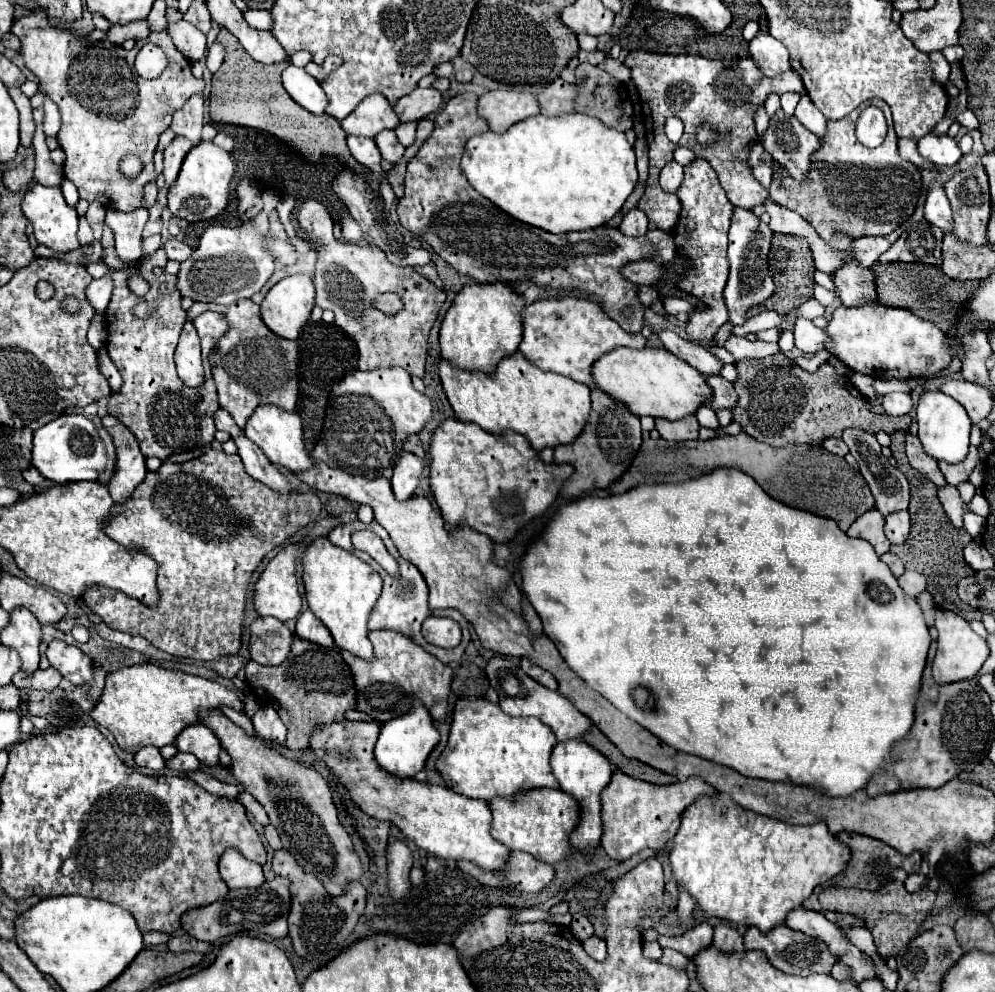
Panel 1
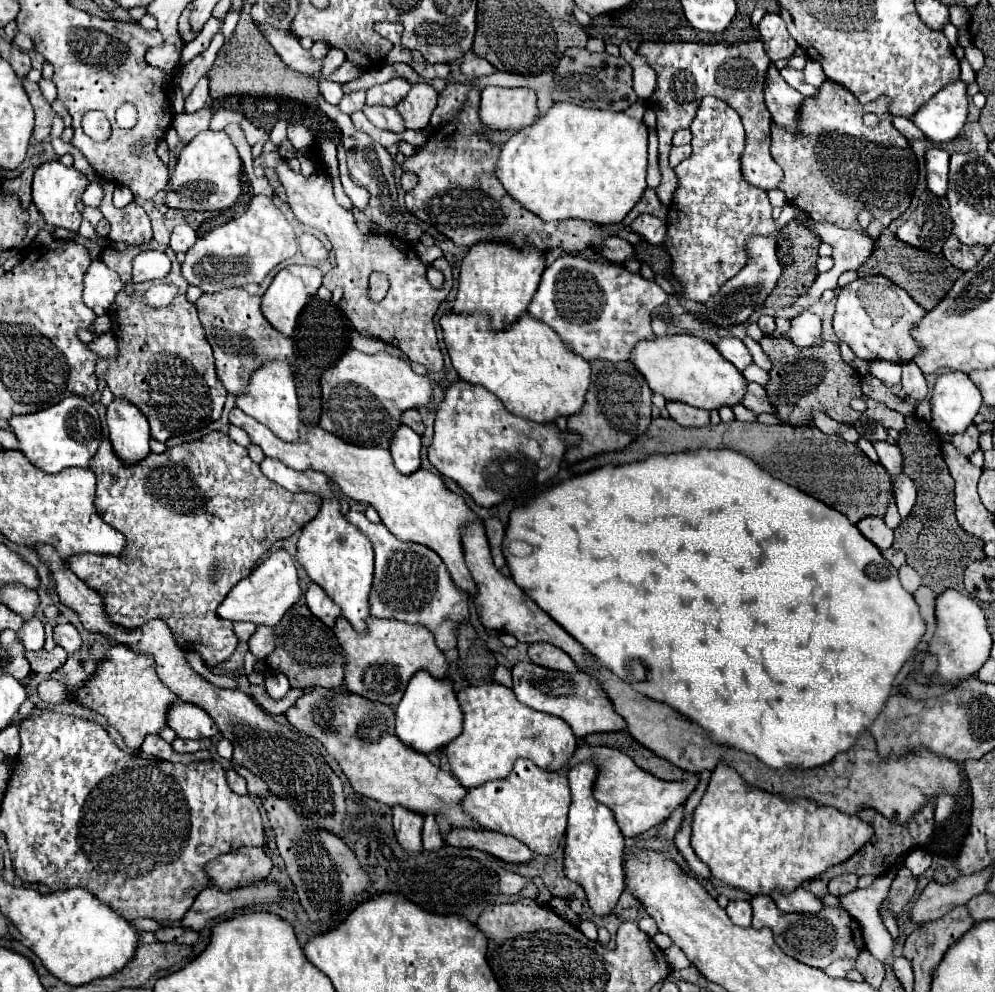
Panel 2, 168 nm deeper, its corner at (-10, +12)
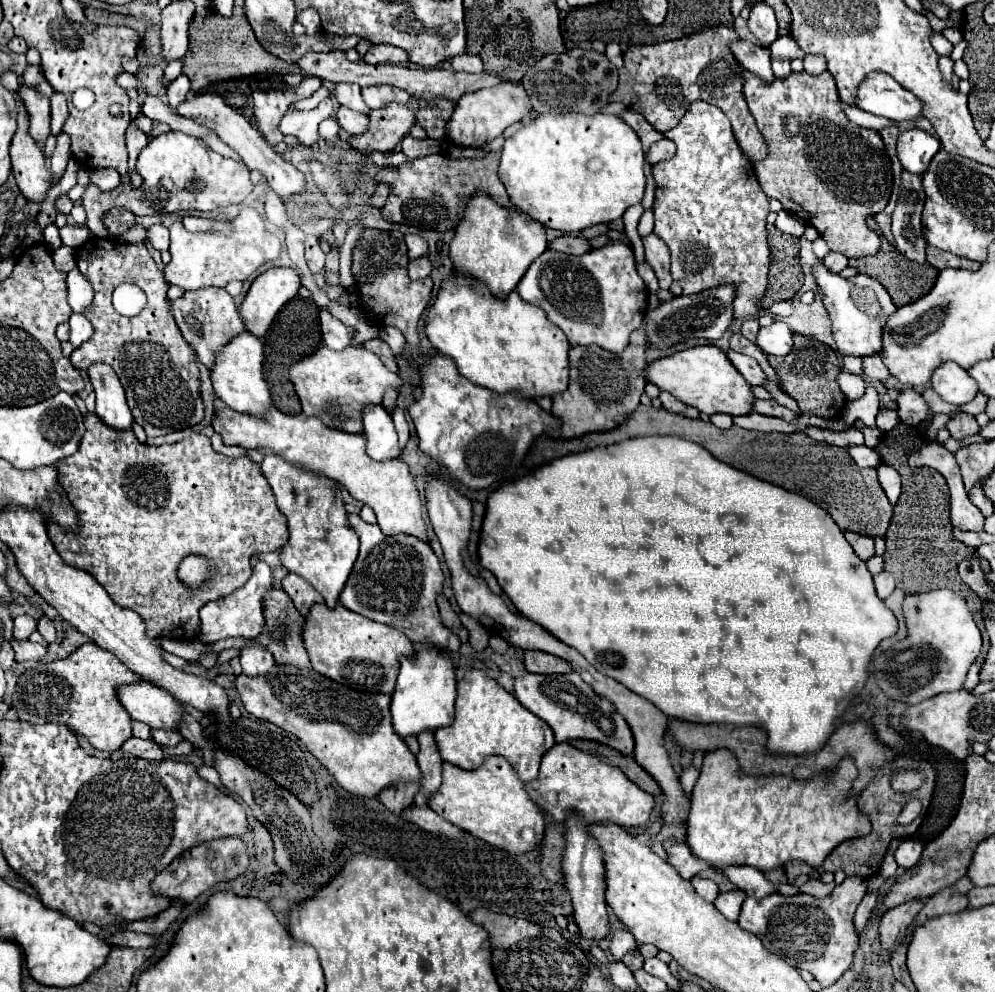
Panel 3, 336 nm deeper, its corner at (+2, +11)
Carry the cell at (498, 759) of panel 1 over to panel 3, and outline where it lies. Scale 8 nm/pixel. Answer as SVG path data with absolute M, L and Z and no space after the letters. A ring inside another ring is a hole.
M468 671L462 681L458 681L456 697L456 717L450 727L442 727L434 733L438 751L446 763L460 769L472 771L480 769L486 757L502 755L518 771L524 783L538 777L538 767L542 755L556 743L554 733L540 717L524 709L512 693L500 687L494 679L486 677L482 671Z

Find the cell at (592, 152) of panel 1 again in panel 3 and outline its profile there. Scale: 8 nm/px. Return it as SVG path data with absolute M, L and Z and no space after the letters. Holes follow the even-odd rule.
M538 115L504 141L498 177L504 183L510 201L542 225L564 233L580 233L598 223L620 219L630 205L644 197L644 151L638 135L616 115Z

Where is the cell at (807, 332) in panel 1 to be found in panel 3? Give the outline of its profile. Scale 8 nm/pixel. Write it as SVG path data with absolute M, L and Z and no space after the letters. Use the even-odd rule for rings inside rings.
M778 319L770 327L762 327L756 339L756 345L766 353L766 355L778 355L784 357L792 351L792 329L788 327L786 321Z

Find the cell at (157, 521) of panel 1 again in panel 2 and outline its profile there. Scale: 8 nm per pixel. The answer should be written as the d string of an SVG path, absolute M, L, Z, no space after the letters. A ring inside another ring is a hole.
M210 432L200 440L172 446L162 454L150 452L136 464L122 462L114 454L110 438L104 436L90 460L90 470L96 474L96 512L106 524L126 536L126 550L118 556L72 554L68 558L70 570L104 596L108 616L116 624L138 628L148 620L160 618L170 626L180 648L198 652L208 666L224 662L234 652L238 638L232 622L218 618L216 608L278 540L290 538L318 514L320 498L308 492L292 494L268 480L260 466L252 462L248 450L222 432Z

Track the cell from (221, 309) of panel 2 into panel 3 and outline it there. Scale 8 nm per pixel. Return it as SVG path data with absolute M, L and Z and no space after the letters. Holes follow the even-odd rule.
M202 287L196 291L186 291L184 297L172 301L172 309L174 309L174 317L176 317L176 323L178 323L184 339L196 349L198 361L202 365L206 365L208 369L214 367L214 359L216 359L218 351L222 351L222 347L228 345L232 341L232 337L246 331L246 327L240 319L238 305L234 303L232 295L228 295L226 289Z

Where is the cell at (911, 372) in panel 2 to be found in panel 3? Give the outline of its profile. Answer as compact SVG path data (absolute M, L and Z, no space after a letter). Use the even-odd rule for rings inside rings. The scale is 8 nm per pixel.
M904 389L904 391L900 391L900 395L896 399L896 411L904 423L918 425L926 417L928 407L926 407L922 395L918 395L914 389Z

